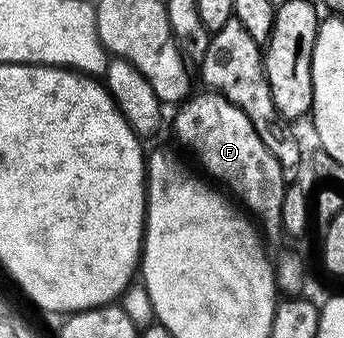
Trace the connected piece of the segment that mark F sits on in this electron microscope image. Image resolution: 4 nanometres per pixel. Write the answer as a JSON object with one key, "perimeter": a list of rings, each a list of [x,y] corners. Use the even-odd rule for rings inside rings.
{"perimeter":[[[203,91],[200,97],[192,96],[174,113],[176,139],[189,152],[195,153],[196,159],[207,168],[206,176],[216,177],[211,179],[220,186],[228,185],[243,200],[242,208],[258,222],[264,234],[278,234],[283,228],[281,207],[287,194],[283,181],[285,170],[277,163],[273,151],[261,143],[261,135],[257,135],[257,127],[249,123],[249,115],[214,91]]]}

